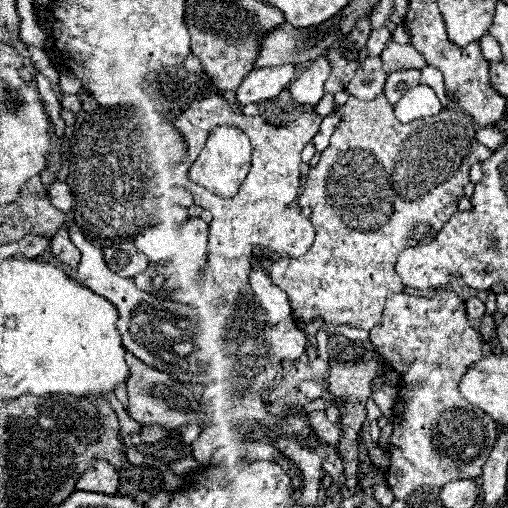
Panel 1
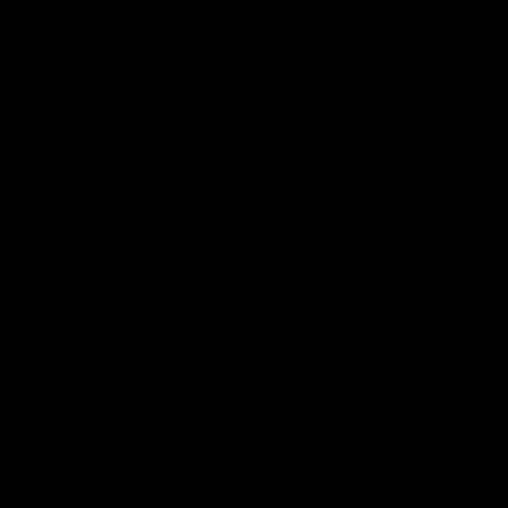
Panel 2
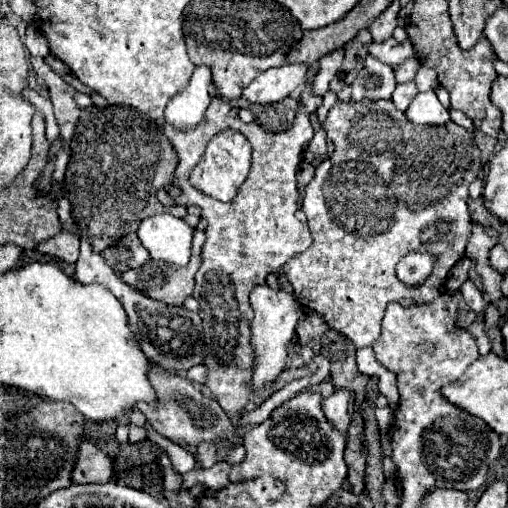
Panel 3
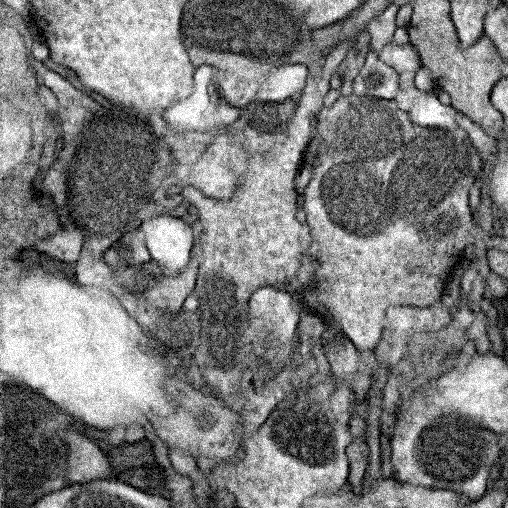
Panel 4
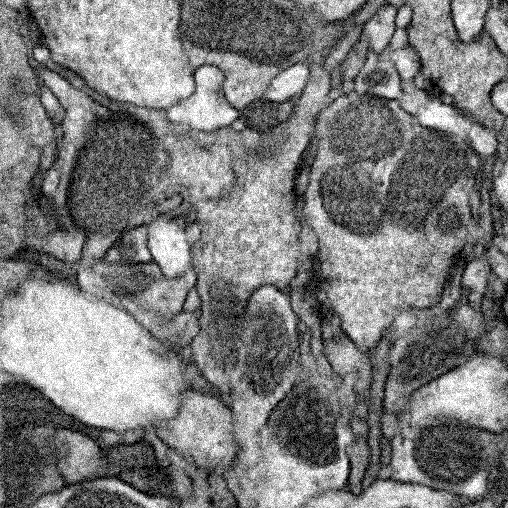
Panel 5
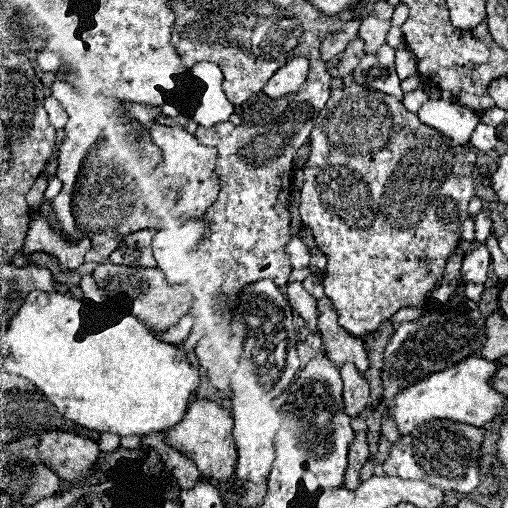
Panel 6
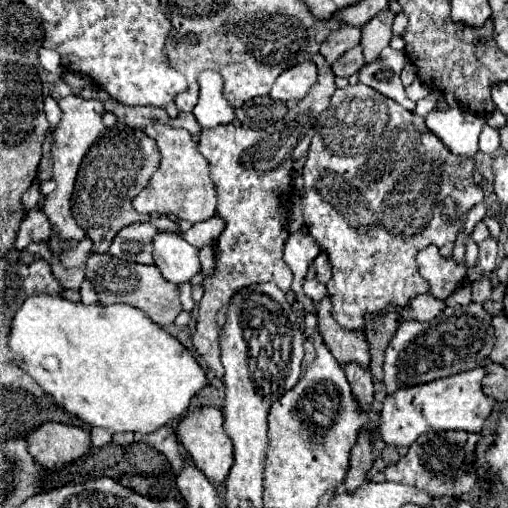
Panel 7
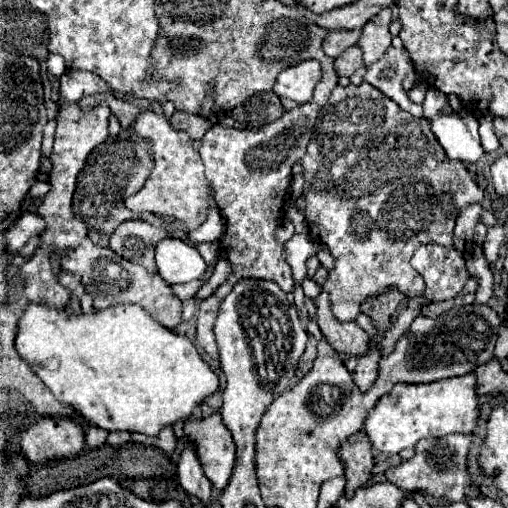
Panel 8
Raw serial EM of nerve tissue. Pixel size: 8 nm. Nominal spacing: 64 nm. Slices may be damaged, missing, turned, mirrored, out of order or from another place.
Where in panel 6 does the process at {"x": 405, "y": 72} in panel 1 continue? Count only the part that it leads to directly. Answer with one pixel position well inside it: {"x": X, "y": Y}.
{"x": 414, "y": 100}

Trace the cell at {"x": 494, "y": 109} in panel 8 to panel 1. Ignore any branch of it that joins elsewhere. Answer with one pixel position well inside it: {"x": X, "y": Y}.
{"x": 507, "y": 82}

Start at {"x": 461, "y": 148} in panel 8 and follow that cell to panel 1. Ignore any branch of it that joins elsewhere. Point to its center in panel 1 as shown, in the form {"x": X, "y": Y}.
{"x": 421, "y": 102}

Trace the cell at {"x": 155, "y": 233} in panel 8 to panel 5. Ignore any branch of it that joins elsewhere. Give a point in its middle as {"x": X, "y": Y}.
{"x": 132, "y": 248}

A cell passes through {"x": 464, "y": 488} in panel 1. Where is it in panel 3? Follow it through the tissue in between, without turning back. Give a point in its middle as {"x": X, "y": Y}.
{"x": 442, "y": 506}

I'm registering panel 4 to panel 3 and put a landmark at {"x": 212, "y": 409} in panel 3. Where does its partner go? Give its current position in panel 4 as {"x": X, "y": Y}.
{"x": 212, "y": 409}

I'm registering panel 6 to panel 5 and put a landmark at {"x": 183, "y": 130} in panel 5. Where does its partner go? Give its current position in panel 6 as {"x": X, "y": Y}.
{"x": 180, "y": 126}

